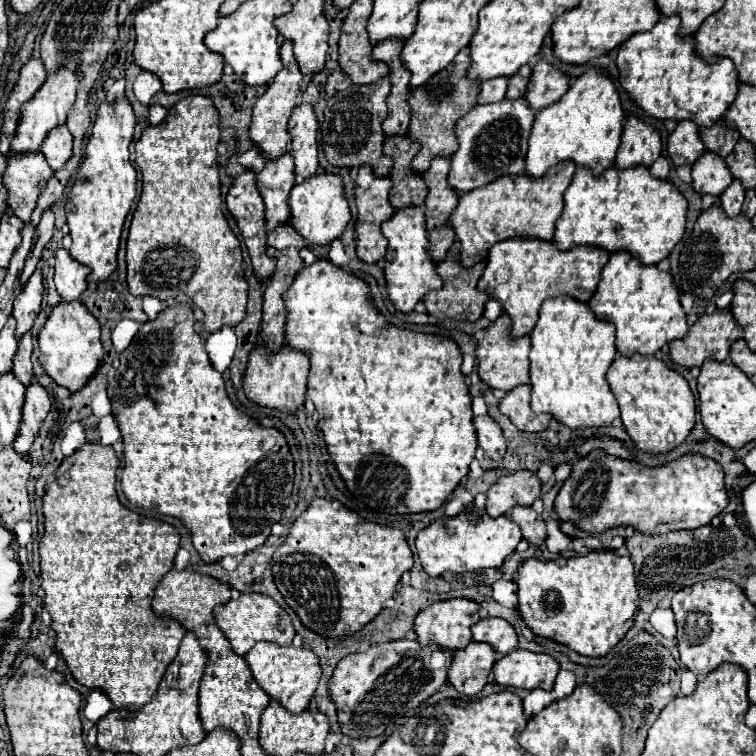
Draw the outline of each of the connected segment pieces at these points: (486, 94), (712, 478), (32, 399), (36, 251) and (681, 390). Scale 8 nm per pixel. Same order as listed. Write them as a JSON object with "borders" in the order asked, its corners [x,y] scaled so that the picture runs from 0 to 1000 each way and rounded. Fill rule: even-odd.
{"borders":[[[[656,102],[656,104],[638,107],[638,120],[635,120],[632,136],[661,134],[661,128],[669,126],[669,112],[672,112],[672,104],[669,102]]],[[[791,594],[757,612],[757,626],[746,636],[733,665],[743,689],[757,689],[775,705],[796,705],[807,697],[836,694],[841,702],[857,708],[937,694],[960,668],[958,623],[937,604],[910,602],[910,620],[897,623],[894,612],[862,620]]],[[[42,507],[34,515],[34,536],[32,536],[32,562],[26,567],[26,578],[19,583],[19,597],[24,602],[34,602],[53,573],[58,554],[66,546],[66,525],[61,515],[50,507]]],[[[63,279],[58,282],[58,287],[53,290],[48,306],[45,306],[45,313],[42,313],[42,329],[34,340],[34,351],[32,351],[32,358],[26,364],[26,374],[32,377],[37,372],[37,366],[45,361],[53,340],[56,340],[56,332],[61,327],[61,321],[69,316],[69,306],[71,306],[71,282]]],[[[844,467],[836,472],[815,472],[812,480],[804,488],[804,507],[807,515],[812,517],[820,544],[823,544],[823,560],[831,570],[831,575],[839,581],[841,591],[857,599],[881,599],[886,594],[892,594],[894,589],[899,589],[913,567],[918,565],[921,557],[921,528],[918,520],[913,517],[910,504],[892,488],[886,488],[876,475],[868,475],[865,470],[860,472],[847,472]]]]}

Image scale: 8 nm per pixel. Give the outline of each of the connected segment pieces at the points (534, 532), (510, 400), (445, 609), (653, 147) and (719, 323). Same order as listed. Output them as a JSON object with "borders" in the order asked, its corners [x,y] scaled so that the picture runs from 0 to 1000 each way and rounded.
{"borders":[[[[683,668],[675,679],[677,689],[683,689],[690,697],[693,713],[698,713],[704,721],[717,721],[722,713],[722,689],[717,681],[706,676],[701,668]]],[[[685,509],[683,515],[672,517],[669,525],[661,530],[661,544],[690,570],[720,570],[730,554],[725,546],[706,546],[701,538],[701,520],[704,509]]],[[[590,792],[571,798],[553,811],[548,835],[558,853],[582,853],[598,861],[611,858],[624,848],[622,829],[635,819],[635,800],[624,792]]],[[[831,152],[828,163],[825,163],[825,176],[823,176],[823,192],[817,197],[817,205],[815,205],[815,218],[817,221],[836,221],[836,218],[862,218],[870,205],[876,200],[876,181],[873,181],[873,173],[854,163],[849,155],[844,152]]],[[[947,409],[944,414],[934,414],[929,417],[907,440],[907,446],[902,448],[892,448],[886,454],[886,472],[892,480],[905,483],[905,485],[918,485],[918,483],[929,483],[931,475],[942,472],[947,478],[960,478],[966,470],[966,456],[981,446],[981,433],[974,430],[971,414],[966,409]]]]}

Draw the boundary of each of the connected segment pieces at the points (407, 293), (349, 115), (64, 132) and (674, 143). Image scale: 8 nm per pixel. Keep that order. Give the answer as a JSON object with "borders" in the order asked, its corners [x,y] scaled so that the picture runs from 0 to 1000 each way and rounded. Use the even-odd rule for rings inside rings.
{"borders":[[[[542,271],[524,279],[511,295],[505,295],[505,306],[513,316],[511,351],[508,351],[513,372],[513,393],[529,411],[540,414],[548,409],[550,398],[558,396],[566,385],[585,380],[582,364],[577,361],[577,345],[571,345],[566,332],[566,300],[558,274]]],[[[505,104],[495,112],[463,112],[460,118],[444,123],[429,144],[429,157],[423,163],[423,197],[431,210],[444,221],[476,221],[492,218],[497,231],[513,231],[519,224],[519,208],[508,205],[508,173],[505,160],[511,155],[511,128],[516,123],[516,107]]],[[[82,165],[79,171],[71,171],[69,176],[63,176],[63,184],[58,187],[58,194],[53,200],[58,202],[63,218],[71,226],[85,224],[85,218],[95,208],[95,179],[90,168]]],[[[899,160],[884,181],[884,205],[892,218],[918,216],[931,200],[931,189],[923,179],[923,165],[915,160]]]]}

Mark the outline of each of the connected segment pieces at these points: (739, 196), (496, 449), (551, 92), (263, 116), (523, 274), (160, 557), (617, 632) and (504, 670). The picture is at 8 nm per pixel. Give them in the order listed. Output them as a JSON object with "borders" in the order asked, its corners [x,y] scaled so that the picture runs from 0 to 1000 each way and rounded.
{"borders":[[[[971,237],[966,247],[952,258],[952,271],[963,284],[976,284],[984,269],[984,245],[979,245],[979,237]]],[[[646,546],[627,552],[627,565],[632,589],[640,594],[640,599],[651,607],[661,607],[669,599],[669,578],[664,573],[664,565]]],[[[712,78],[696,120],[698,136],[704,139],[706,147],[712,147],[720,139],[738,134],[738,128],[743,128],[751,120],[751,112],[754,102],[746,94],[741,94],[735,86],[725,83],[722,78]]],[[[376,54],[370,62],[370,78],[376,83],[376,91],[357,107],[352,123],[339,134],[336,139],[336,152],[333,152],[333,165],[331,165],[331,184],[349,200],[352,210],[365,210],[370,208],[386,189],[386,179],[381,176],[381,160],[386,152],[386,144],[394,139],[397,128],[397,110],[402,107],[402,97],[394,89],[394,81],[389,75],[389,62],[386,54]]],[[[677,313],[651,324],[646,335],[646,351],[632,372],[632,380],[664,398],[667,414],[677,419],[677,443],[688,446],[706,435],[720,396],[749,388],[767,398],[780,398],[794,374],[796,353],[804,348],[804,343],[807,335],[794,327],[762,324],[751,332],[741,332],[733,319]]],[[[119,583],[79,612],[58,655],[61,702],[53,713],[53,761],[61,784],[58,800],[69,813],[69,829],[74,835],[74,858],[108,906],[135,911],[151,935],[161,938],[185,935],[201,925],[220,882],[235,864],[246,832],[225,816],[206,813],[201,806],[204,779],[230,747],[238,705],[230,694],[188,684],[159,665],[153,652],[156,618],[159,607],[146,589]]],[[[780,729],[778,734],[765,734],[765,737],[754,737],[754,739],[735,739],[735,742],[714,742],[714,739],[696,739],[688,745],[685,750],[685,806],[690,811],[693,824],[717,843],[728,843],[738,851],[751,853],[757,861],[765,861],[767,866],[778,866],[778,869],[794,869],[802,866],[825,840],[828,835],[836,829],[839,821],[839,811],[844,806],[844,776],[841,776],[841,763],[839,763],[839,747],[833,742],[833,737],[823,737],[815,734],[812,729]]],[[[683,858],[656,874],[653,898],[661,906],[693,911],[717,909],[722,914],[730,914],[738,888],[741,877],[730,866]]]]}

